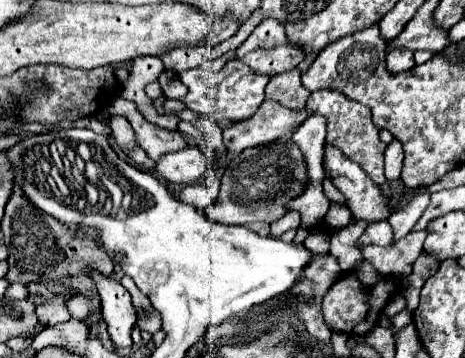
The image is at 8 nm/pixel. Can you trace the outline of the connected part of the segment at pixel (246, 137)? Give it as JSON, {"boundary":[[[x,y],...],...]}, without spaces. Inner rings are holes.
{"boundary":[[[264,100],[252,118],[224,130],[224,144],[230,152],[240,154],[246,148],[270,144],[288,136],[308,116],[312,116],[312,112],[306,106],[296,112],[280,106],[278,102]]]}

